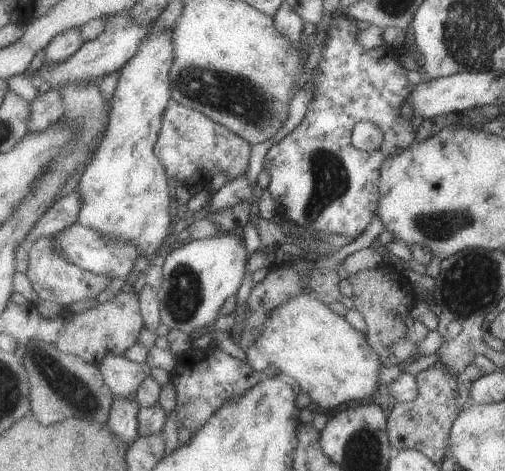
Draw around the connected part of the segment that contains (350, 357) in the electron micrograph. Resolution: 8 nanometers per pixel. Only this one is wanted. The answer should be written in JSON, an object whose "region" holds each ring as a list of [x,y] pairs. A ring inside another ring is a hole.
{"region":[[[307,288],[293,300],[275,308],[265,324],[261,338],[249,348],[248,361],[255,370],[266,374],[271,366],[279,366],[281,375],[288,377],[325,410],[335,410],[345,402],[365,400],[381,391],[384,383],[379,374],[385,362],[372,348],[368,332],[357,330],[351,322],[321,302]]]}

